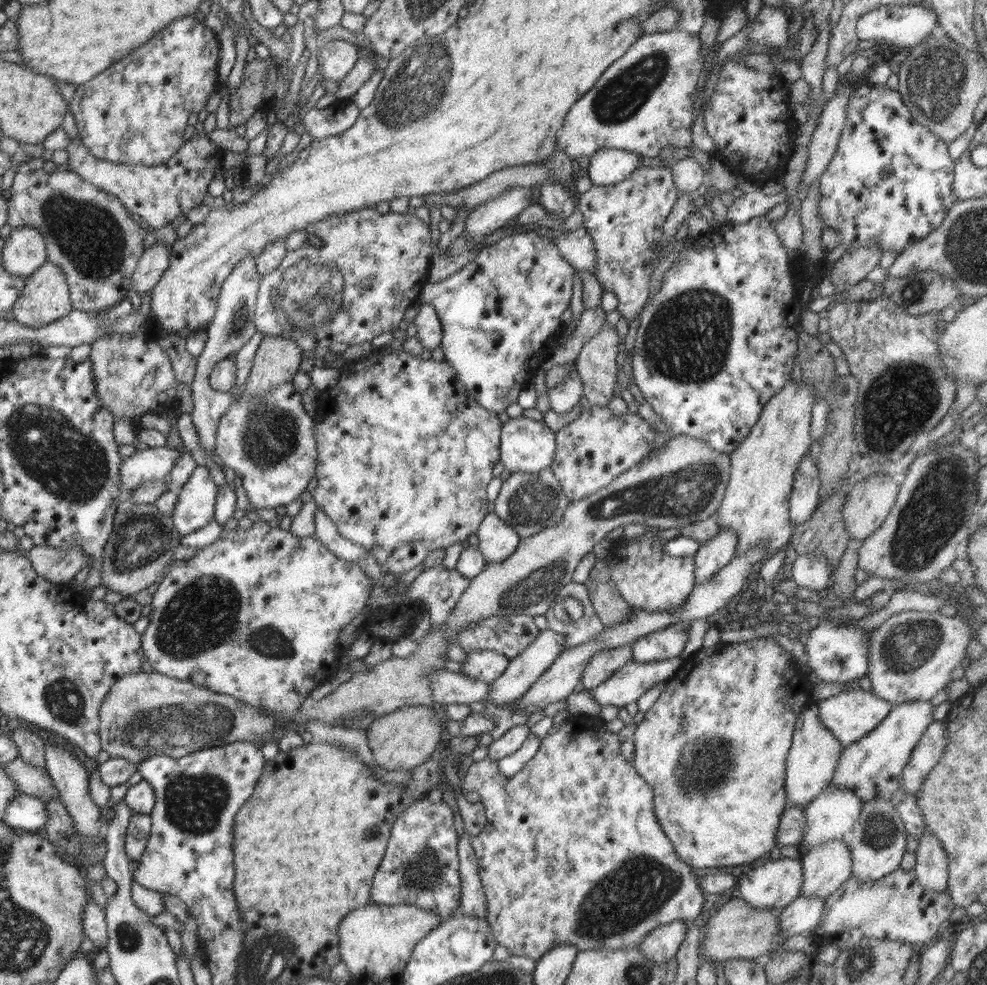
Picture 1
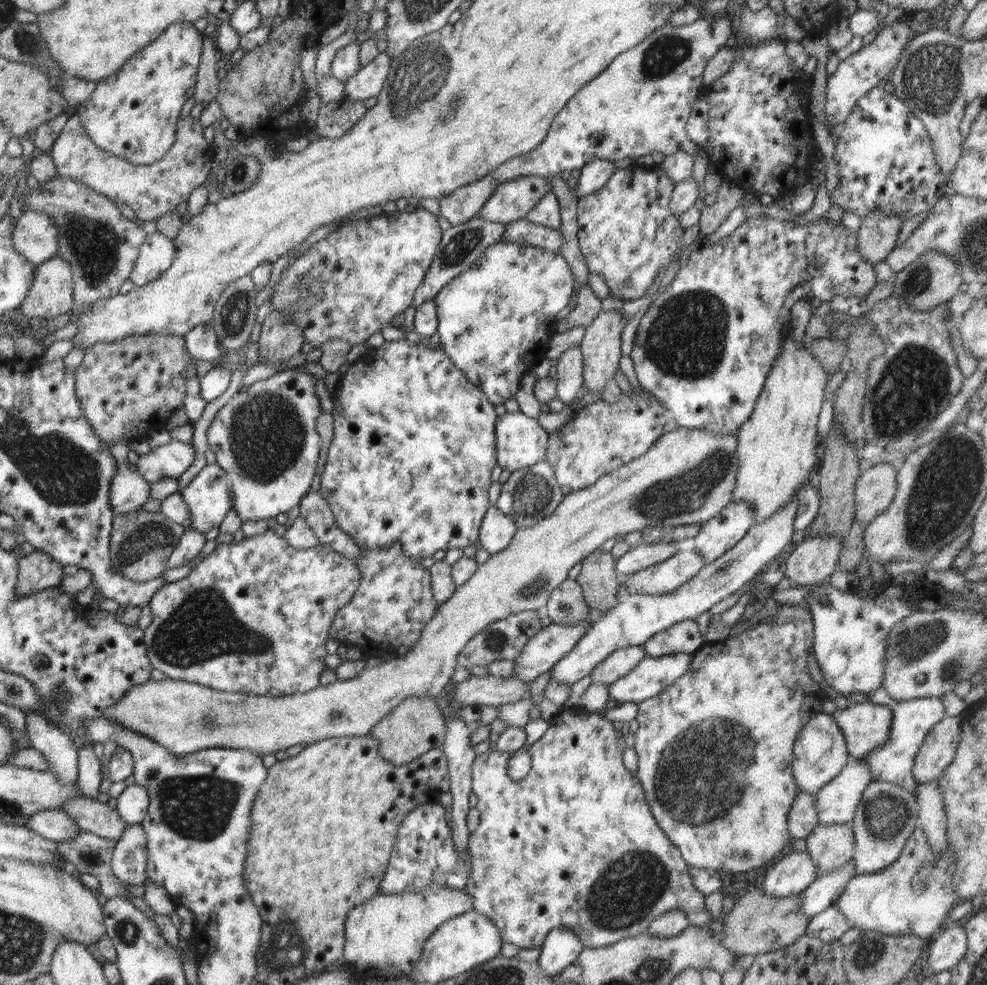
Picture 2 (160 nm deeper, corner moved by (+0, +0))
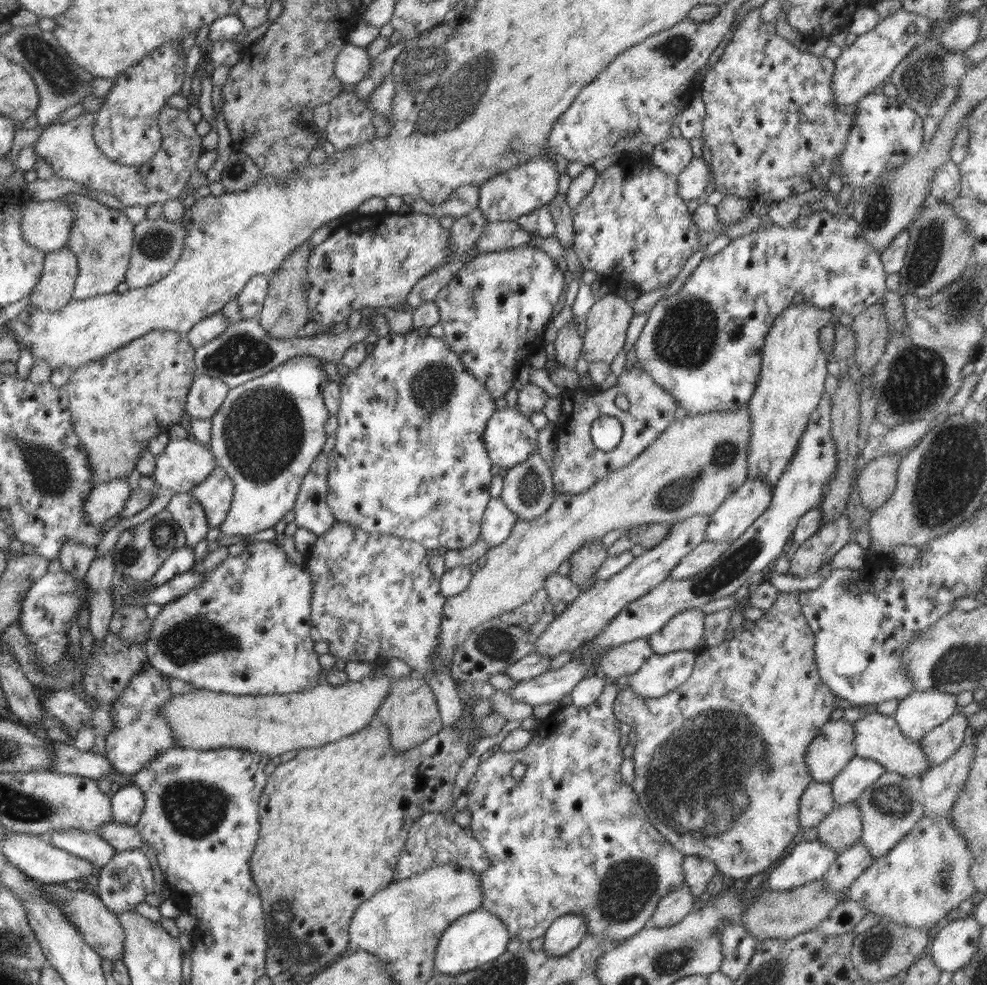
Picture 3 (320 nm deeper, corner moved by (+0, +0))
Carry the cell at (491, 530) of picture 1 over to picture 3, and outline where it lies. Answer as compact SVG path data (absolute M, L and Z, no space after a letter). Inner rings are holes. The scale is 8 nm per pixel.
M490 497L481 521L482 540L490 547L502 544L510 536L517 520L500 497Z

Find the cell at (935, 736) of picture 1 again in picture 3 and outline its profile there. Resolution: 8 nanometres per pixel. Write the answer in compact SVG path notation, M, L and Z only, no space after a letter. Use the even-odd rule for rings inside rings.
M955 712L946 722L934 727L919 742L929 760L929 768L948 761L962 744L966 729L969 727L966 717Z

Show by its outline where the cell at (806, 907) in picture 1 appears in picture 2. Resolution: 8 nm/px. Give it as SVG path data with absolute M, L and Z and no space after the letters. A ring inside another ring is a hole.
M852 859L842 868L820 874L801 894L801 911L808 920L835 905L852 876Z

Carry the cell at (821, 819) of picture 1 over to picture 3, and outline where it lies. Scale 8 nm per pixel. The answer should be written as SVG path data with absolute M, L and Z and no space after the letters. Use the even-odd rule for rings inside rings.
M854 755L854 758L832 780L835 806L856 802L857 798L883 774L885 768L872 759Z

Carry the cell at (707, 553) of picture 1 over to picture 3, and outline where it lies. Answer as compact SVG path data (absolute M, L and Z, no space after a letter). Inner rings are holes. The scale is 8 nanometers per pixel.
M758 477L747 478L709 516L705 540L734 542L770 506L772 491L768 481Z

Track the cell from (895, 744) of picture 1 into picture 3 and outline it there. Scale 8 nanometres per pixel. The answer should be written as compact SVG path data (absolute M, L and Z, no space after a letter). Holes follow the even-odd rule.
M913 690L899 702L893 717L904 736L920 742L926 733L946 722L957 707L956 695L935 690Z

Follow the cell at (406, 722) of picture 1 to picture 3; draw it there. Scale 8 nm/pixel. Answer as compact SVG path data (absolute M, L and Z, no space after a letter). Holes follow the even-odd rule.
M412 675L396 679L391 684L375 716L388 727L391 745L398 752L414 748L443 727L435 694L425 678L416 678Z

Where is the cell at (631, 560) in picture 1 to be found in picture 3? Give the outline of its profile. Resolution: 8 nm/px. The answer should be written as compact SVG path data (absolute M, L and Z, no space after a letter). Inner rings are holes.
M704 541L694 550L691 550L680 562L672 569L669 576L672 580L684 580L702 572L710 564L718 560L731 543Z

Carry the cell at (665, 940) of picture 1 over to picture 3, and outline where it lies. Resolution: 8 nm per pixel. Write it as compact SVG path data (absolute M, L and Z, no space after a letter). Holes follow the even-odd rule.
M686 885L661 898L656 905L652 922L658 928L668 928L680 923L697 906L697 899L689 892Z

